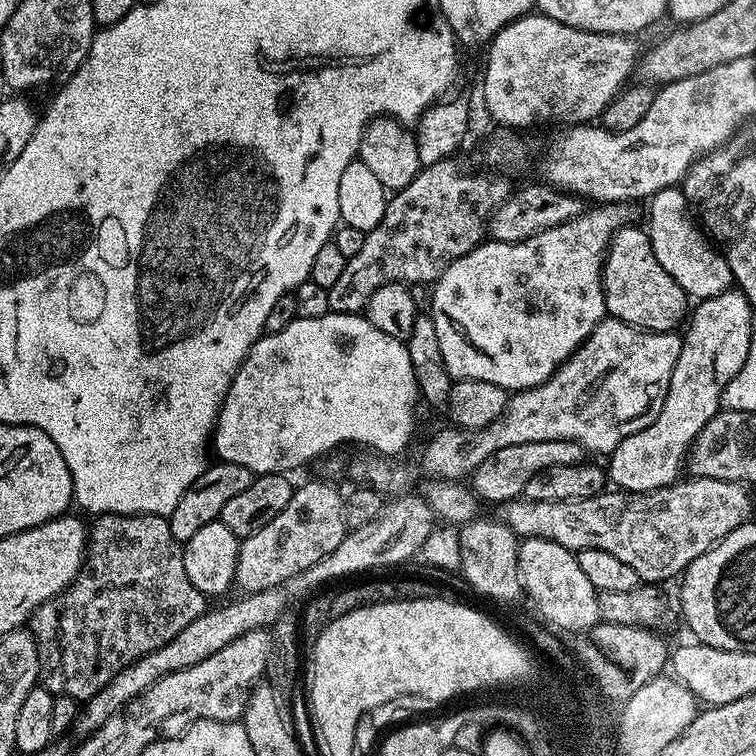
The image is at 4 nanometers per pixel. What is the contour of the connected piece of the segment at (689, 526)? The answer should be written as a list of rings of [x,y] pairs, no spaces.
[[[704,477],[686,480],[654,492],[606,490],[584,500],[534,502],[517,498],[503,503],[498,516],[518,538],[551,540],[573,552],[583,548],[604,550],[633,567],[643,583],[659,584],[675,570],[683,573],[696,558],[735,533],[752,510],[745,487],[737,481]]]

